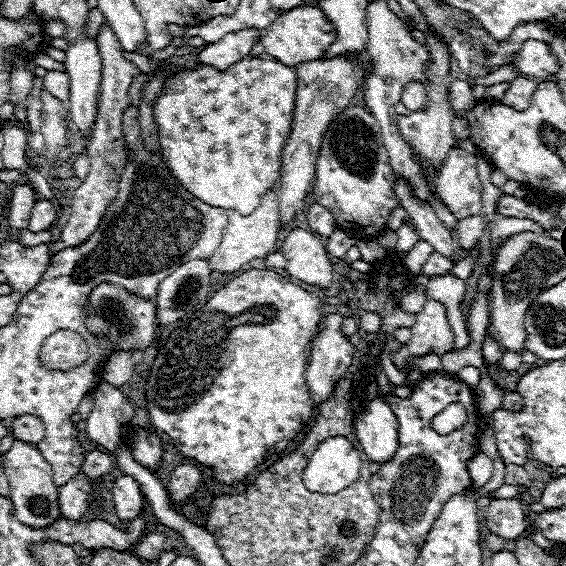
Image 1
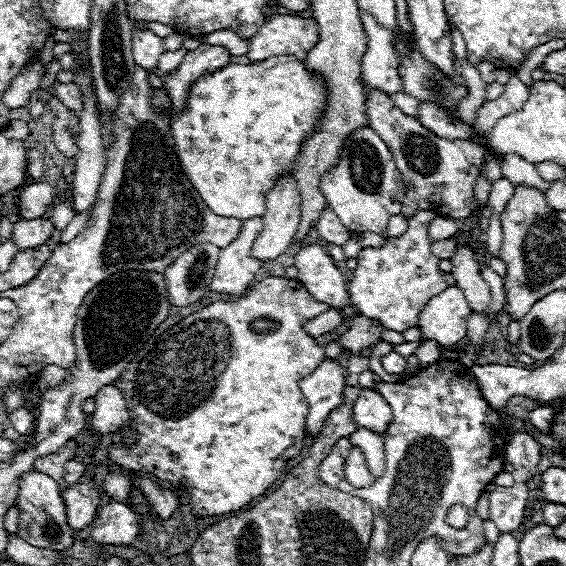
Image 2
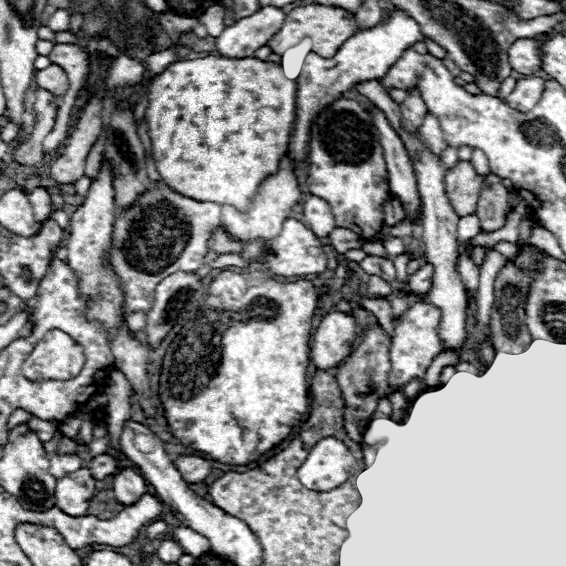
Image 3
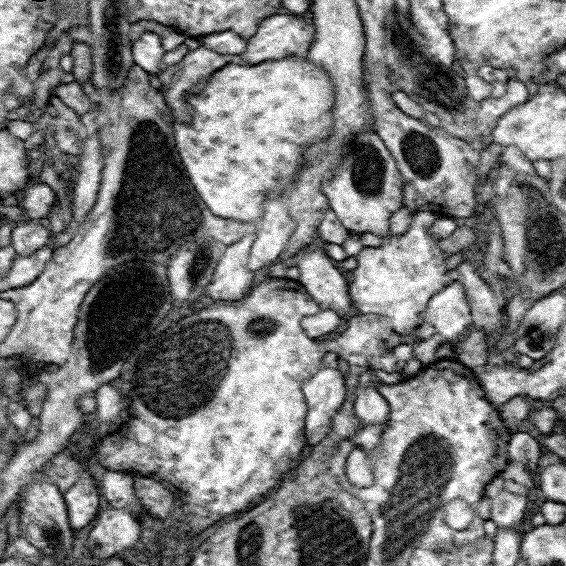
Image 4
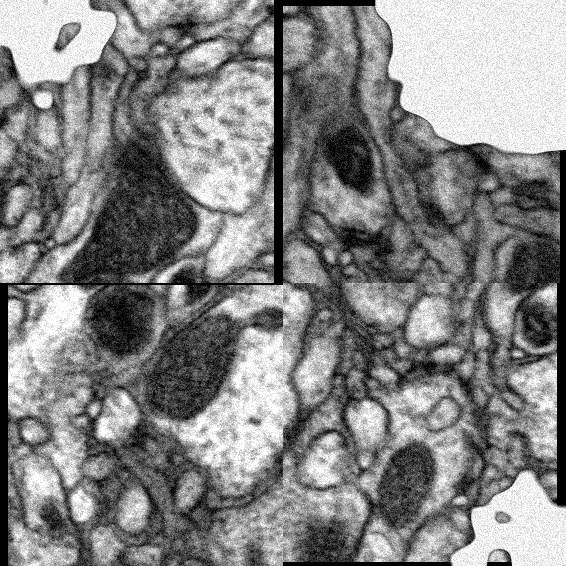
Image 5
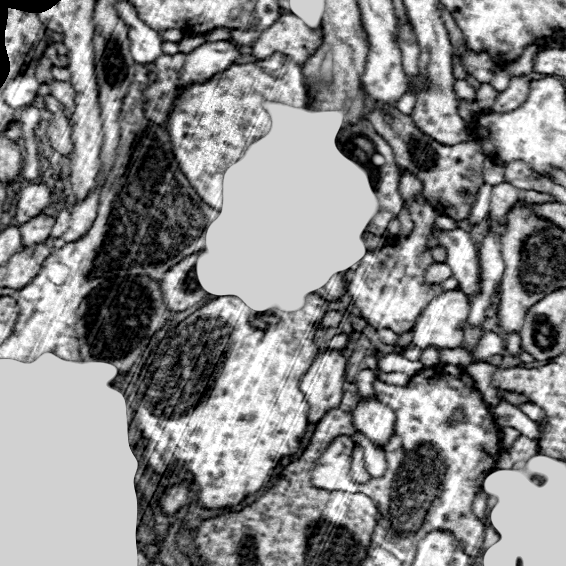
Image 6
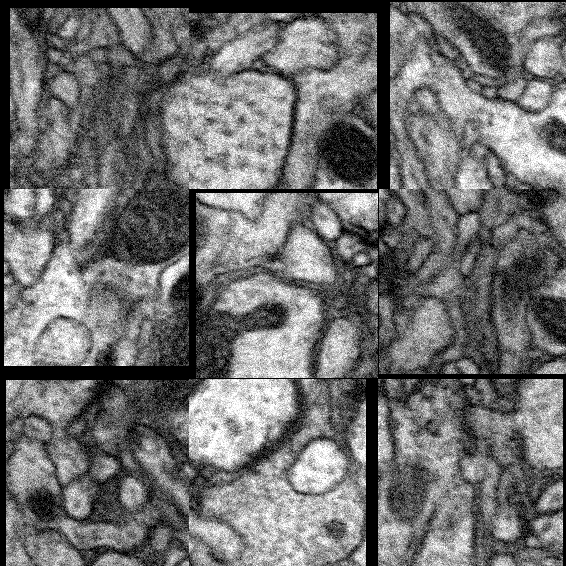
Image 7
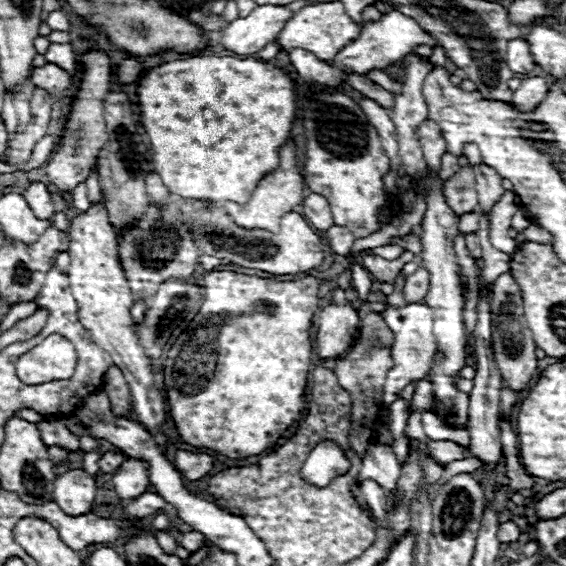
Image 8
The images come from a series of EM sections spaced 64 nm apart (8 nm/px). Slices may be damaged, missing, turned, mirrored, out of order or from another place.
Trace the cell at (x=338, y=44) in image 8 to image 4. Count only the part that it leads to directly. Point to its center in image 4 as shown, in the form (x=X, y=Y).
(x=278, y=36)

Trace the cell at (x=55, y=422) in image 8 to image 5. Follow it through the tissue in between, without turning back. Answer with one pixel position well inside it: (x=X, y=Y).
(x=33, y=433)

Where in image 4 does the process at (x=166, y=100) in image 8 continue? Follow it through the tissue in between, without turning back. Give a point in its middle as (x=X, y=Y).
(x=250, y=127)

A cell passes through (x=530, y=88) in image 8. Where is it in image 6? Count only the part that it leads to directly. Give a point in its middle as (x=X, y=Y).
(x=516, y=96)

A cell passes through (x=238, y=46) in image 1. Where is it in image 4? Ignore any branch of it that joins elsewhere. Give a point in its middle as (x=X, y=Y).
(x=199, y=65)

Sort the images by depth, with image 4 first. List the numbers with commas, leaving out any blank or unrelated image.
4, 2, 6, 5, 1, 7, 3, 8

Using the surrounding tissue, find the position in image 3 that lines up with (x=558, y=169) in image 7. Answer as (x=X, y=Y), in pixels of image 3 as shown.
(x=546, y=167)

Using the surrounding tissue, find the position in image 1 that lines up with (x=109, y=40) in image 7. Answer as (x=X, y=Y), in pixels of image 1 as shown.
(x=99, y=32)

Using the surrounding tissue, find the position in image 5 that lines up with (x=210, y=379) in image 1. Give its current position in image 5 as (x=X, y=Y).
(x=217, y=381)

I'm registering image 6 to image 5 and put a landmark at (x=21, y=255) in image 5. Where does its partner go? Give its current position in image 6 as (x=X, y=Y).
(x=30, y=256)

